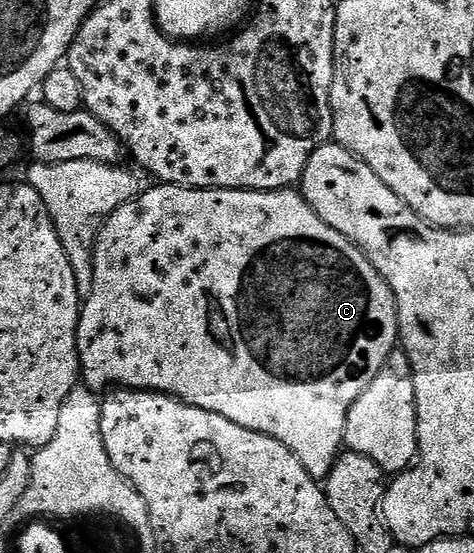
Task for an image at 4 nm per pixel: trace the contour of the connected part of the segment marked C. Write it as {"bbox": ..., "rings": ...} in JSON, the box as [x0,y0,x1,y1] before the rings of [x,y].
{"bbox":[76,183,400,482],"rings":[[[163,183],[155,184],[154,187],[154,189],[147,188],[137,199],[118,207],[115,213],[107,219],[103,228],[99,230],[98,240],[94,245],[93,289],[86,295],[86,300],[83,302],[80,311],[80,326],[76,332],[83,384],[93,391],[108,388],[108,390],[111,390],[113,387],[119,387],[146,393],[162,393],[165,397],[174,397],[178,401],[185,401],[187,405],[193,405],[202,411],[222,415],[226,419],[230,419],[230,423],[238,423],[238,427],[246,427],[250,431],[258,431],[262,435],[278,439],[278,443],[282,443],[282,447],[286,447],[290,451],[294,451],[294,455],[298,455],[298,463],[302,463],[302,467],[306,467],[306,471],[315,481],[327,482],[330,471],[336,466],[337,457],[345,448],[344,432],[346,431],[348,414],[352,412],[352,407],[358,398],[368,390],[370,383],[374,383],[378,371],[382,371],[382,367],[388,362],[388,356],[397,352],[398,349],[400,320],[398,319],[396,300],[391,287],[384,282],[380,272],[368,262],[366,254],[349,237],[342,235],[330,223],[323,221],[317,206],[313,202],[312,206],[302,194],[295,193],[297,191],[295,188],[270,189],[267,191],[258,189],[187,189],[181,185],[166,185]]]}

